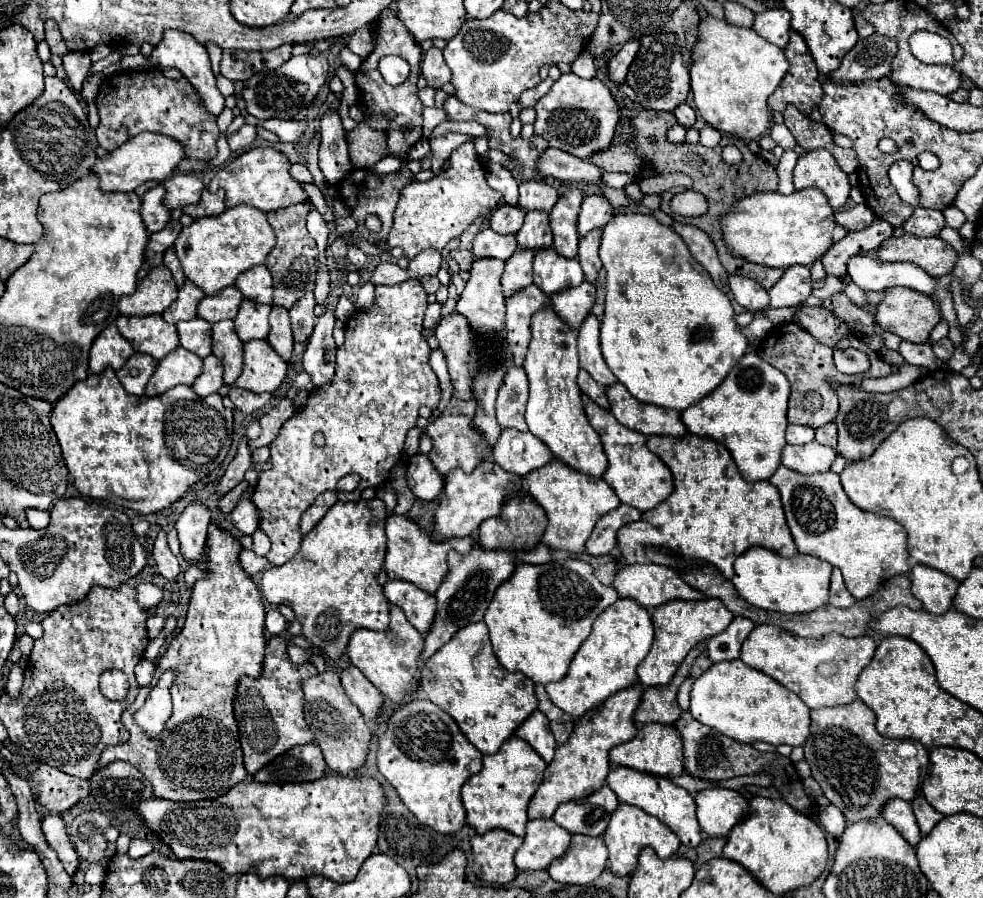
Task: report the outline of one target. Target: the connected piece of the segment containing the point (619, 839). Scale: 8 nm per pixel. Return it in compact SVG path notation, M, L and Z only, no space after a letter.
M620 803L616 807L616 811L612 813L612 819L610 819L608 829L604 833L604 843L606 843L608 853L610 853L610 869L612 869L612 873L614 875L630 875L636 869L638 853L644 847L652 847L658 853L660 859L668 859L668 857L672 857L676 853L676 849L680 845L680 839L670 827L660 823L656 817L644 813L642 809L638 809L634 805Z

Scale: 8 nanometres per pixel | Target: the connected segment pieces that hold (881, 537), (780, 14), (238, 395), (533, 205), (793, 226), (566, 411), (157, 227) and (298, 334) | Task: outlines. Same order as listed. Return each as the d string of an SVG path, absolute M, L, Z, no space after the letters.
M780 465L768 481L782 495L786 521L798 551L820 557L832 567L838 567L848 591L856 599L866 599L876 593L886 579L898 573L908 573L906 533L900 523L858 509L844 493L836 473L800 475L798 471Z
M768 9L758 13L752 29L778 47L786 47L790 31L790 13L786 9Z
M230 385L228 397L234 403L234 407L242 413L252 413L256 409L262 409L270 401L270 393L254 393L254 391L244 391L242 387Z
M544 179L520 183L518 203L524 211L532 211L532 209L550 211L554 207L556 199L558 199L558 191L552 185L548 185Z
M800 189L790 195L758 193L732 207L722 221L722 231L734 255L758 265L788 269L792 265L812 265L834 245L834 213L824 193L816 189Z
M544 307L544 311L538 311L532 315L532 341L528 345L528 353L524 359L524 371L528 373L530 381L530 397L526 407L526 423L530 427L530 433L542 439L548 449L570 465L572 469L600 477L606 471L608 459L604 455L604 449L600 447L600 437L590 427L584 409L582 409L582 393L576 385L578 375L578 349L576 349L576 329L572 329L568 323L564 323L554 307Z
M158 185L142 197L142 221L150 233L162 231L170 221L170 209L164 207L164 187Z
M308 291L308 295L304 295L292 305L290 319L292 319L292 333L296 341L306 341L312 335L312 329L316 323L314 307L316 307L316 299L312 291Z

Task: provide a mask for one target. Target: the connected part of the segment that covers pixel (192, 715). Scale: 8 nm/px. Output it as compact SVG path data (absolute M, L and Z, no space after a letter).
M212 521L206 539L206 577L194 583L186 623L156 663L160 673L154 673L162 675L166 669L176 669L180 673L172 685L174 713L156 739L150 739L140 729L132 731L132 713L142 707L148 695L148 687L142 687L136 701L122 715L122 723L130 731L130 739L122 745L104 749L98 763L98 767L104 767L116 759L130 761L152 783L154 795L160 799L214 799L228 793L248 775L242 763L232 699L236 683L242 675L258 677L262 671L266 611L252 577L248 577L248 573L240 567L240 551L242 545L238 537Z

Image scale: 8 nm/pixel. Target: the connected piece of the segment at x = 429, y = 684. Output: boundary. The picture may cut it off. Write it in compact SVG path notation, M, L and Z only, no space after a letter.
M484 621L462 627L462 631L436 651L424 667L422 691L432 703L440 705L458 723L468 741L486 755L496 753L538 705L534 683L520 671L508 671L496 659Z

